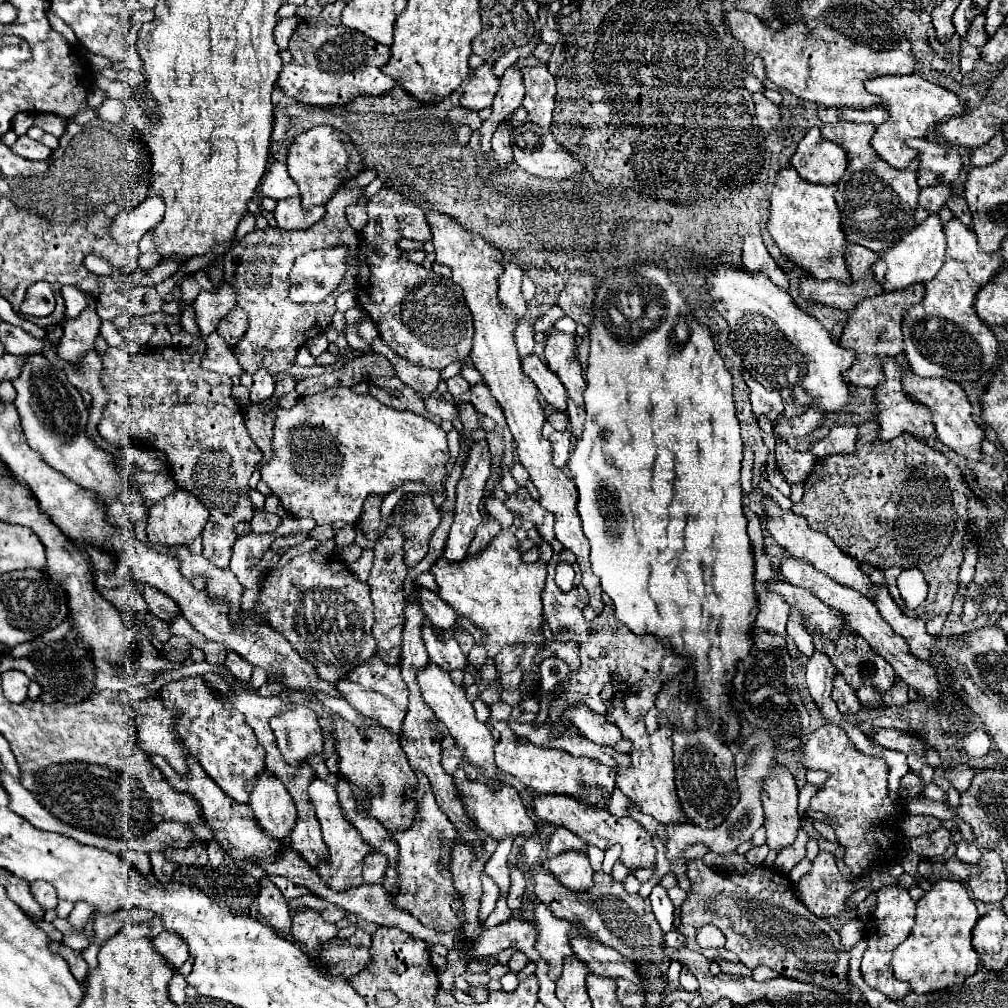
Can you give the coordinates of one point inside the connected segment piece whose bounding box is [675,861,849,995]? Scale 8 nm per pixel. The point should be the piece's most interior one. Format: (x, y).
(765, 924)

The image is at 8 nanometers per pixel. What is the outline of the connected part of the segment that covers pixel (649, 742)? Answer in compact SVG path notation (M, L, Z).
M615 691L613 699L609 701L609 709L607 709L607 721L617 725L623 733L625 739L629 739L633 743L633 751L631 755L631 767L629 769L617 769L617 787L639 807L641 813L651 815L653 819L661 821L661 823L689 823L689 819L685 819L685 813L681 811L681 803L677 799L677 791L675 791L675 769L673 769L673 727L666 725L660 727L649 735L645 731L645 725L635 721L633 717L627 715L623 699L621 699L621 691Z

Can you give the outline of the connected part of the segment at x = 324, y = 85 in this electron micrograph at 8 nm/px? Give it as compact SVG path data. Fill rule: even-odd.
M335 1L323 7L321 15L299 21L289 41L293 61L283 67L277 85L283 93L311 107L345 105L359 95L383 95L395 85L395 79L385 75L381 67L389 61L389 47L375 43L359 31L341 25L341 11L345 3Z

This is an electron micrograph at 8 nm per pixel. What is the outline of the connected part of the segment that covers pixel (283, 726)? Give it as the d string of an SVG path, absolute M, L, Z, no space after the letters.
M291 707L287 713L273 717L271 727L283 757L297 767L307 763L309 755L323 751L323 731L309 707Z

